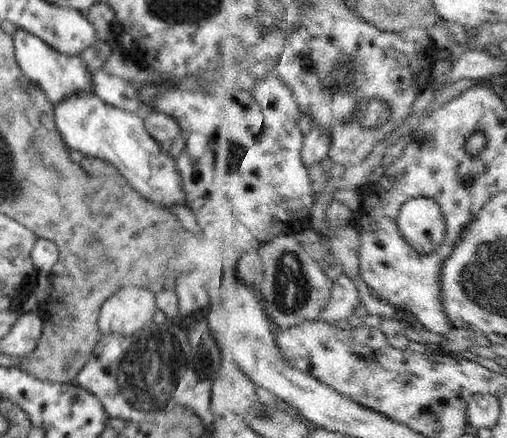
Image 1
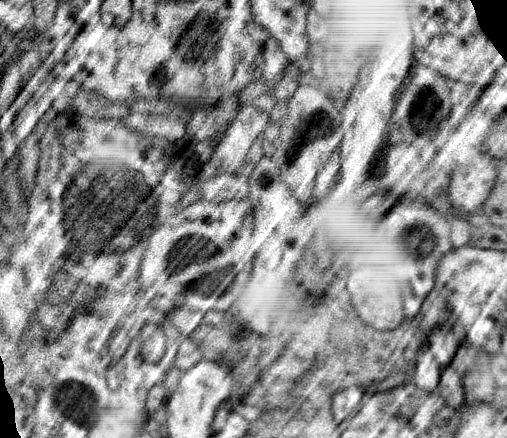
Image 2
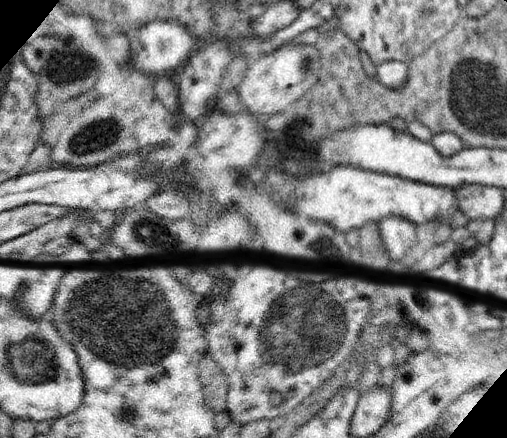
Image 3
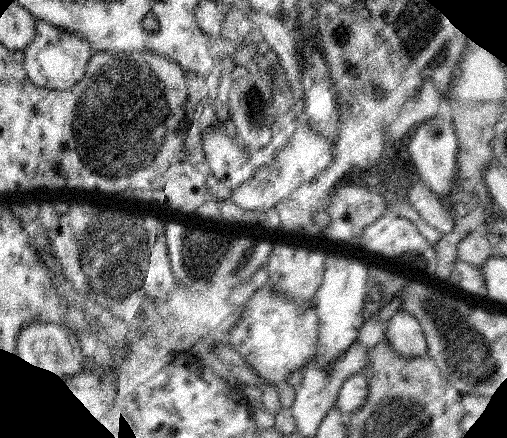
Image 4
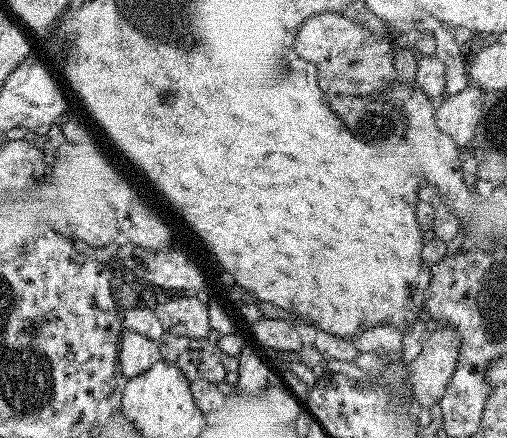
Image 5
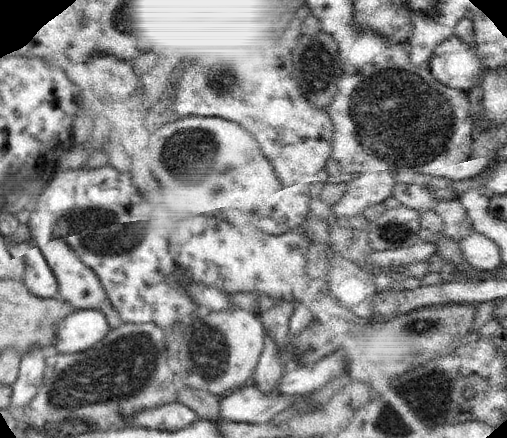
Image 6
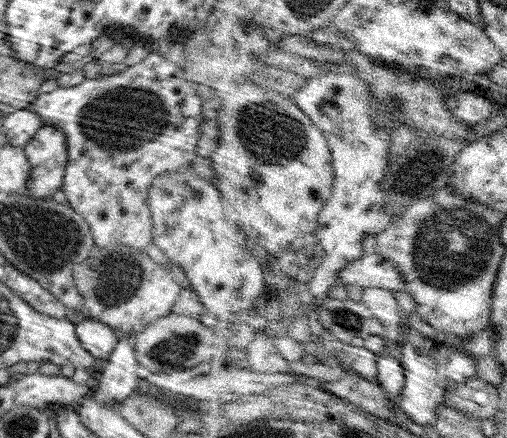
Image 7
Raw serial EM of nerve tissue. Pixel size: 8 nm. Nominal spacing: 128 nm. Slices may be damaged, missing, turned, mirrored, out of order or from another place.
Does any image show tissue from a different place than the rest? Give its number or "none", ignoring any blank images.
5

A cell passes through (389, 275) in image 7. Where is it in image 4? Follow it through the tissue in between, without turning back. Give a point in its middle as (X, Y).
(231, 164)

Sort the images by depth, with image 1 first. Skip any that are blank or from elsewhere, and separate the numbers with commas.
1, 2, 3, 4, 6, 7

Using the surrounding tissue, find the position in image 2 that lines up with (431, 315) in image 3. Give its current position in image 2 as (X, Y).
(72, 351)

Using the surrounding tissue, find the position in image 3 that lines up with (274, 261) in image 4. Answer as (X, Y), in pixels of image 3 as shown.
(331, 229)

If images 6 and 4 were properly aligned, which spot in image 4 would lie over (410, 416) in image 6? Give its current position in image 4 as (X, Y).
(432, 46)

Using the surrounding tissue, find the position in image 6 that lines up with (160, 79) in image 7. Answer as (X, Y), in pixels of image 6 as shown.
(80, 181)

